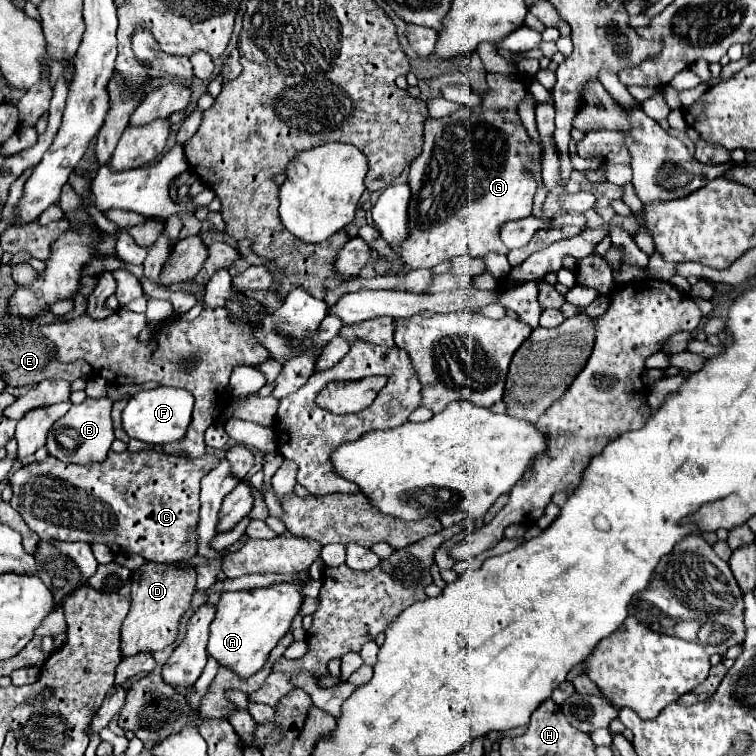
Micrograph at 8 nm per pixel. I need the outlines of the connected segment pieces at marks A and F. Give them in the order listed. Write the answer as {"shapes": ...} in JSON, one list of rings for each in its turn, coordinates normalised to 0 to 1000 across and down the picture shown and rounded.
{"shapes":[[[[369,771],[340,782],[298,782],[287,798],[287,813],[279,824],[274,866],[282,869],[290,882],[306,885],[316,898],[327,898],[348,885],[358,858],[382,835],[388,816],[398,803],[398,771]]],[[[234,512],[192,515],[171,528],[168,538],[160,546],[160,565],[171,575],[171,581],[184,581],[200,589],[216,589],[242,581],[253,560],[253,544],[255,544],[255,522],[250,522],[250,517],[245,515]]]]}

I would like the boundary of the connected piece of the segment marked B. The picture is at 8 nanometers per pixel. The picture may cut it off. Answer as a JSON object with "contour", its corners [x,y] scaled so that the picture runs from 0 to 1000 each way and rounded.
{"contour":[[[112,528],[107,536],[97,536],[83,554],[78,554],[65,575],[62,575],[62,599],[75,604],[83,612],[102,612],[102,615],[115,615],[115,612],[134,612],[144,591],[149,586],[149,560],[147,560],[147,530],[139,528]]]}

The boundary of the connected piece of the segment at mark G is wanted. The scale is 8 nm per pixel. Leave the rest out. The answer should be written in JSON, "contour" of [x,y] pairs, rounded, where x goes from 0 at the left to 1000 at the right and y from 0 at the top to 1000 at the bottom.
{"contour":[[[647,102],[647,123],[639,131],[636,142],[610,144],[589,157],[565,157],[562,160],[562,192],[557,205],[544,216],[541,224],[541,247],[544,269],[538,287],[538,321],[520,329],[528,340],[528,348],[536,356],[575,353],[597,340],[620,337],[639,340],[647,335],[671,337],[673,329],[665,325],[660,313],[660,300],[673,290],[689,290],[702,284],[708,237],[700,231],[694,216],[700,210],[716,210],[713,192],[702,189],[689,157],[684,152],[687,134],[697,126],[692,110],[673,110],[684,123],[652,123],[652,102]]]}

